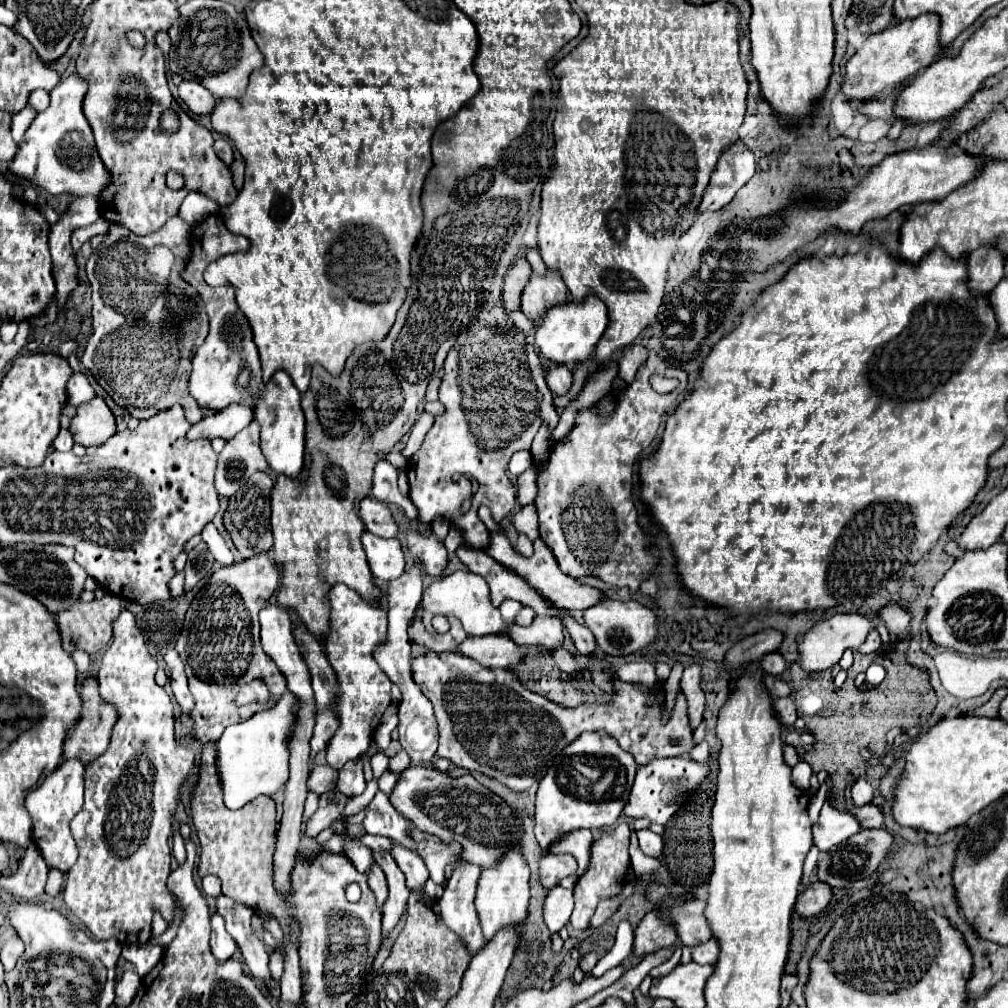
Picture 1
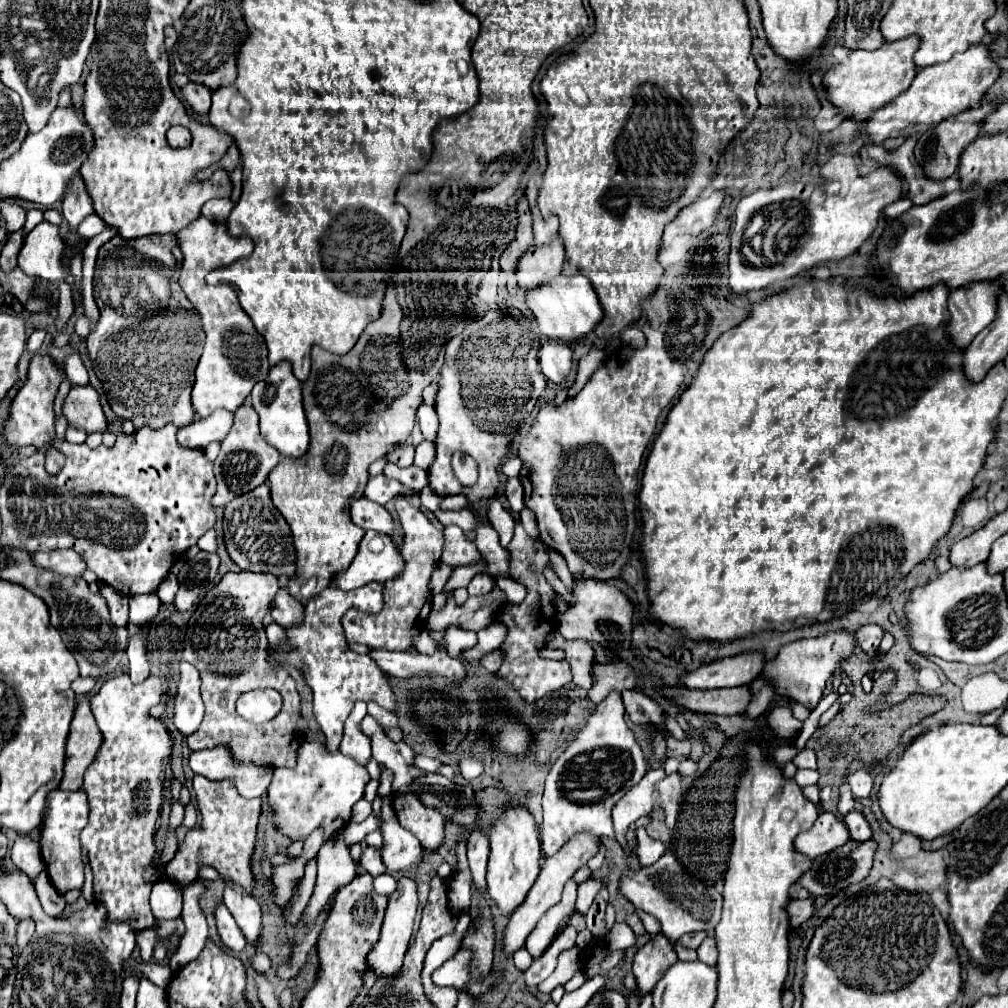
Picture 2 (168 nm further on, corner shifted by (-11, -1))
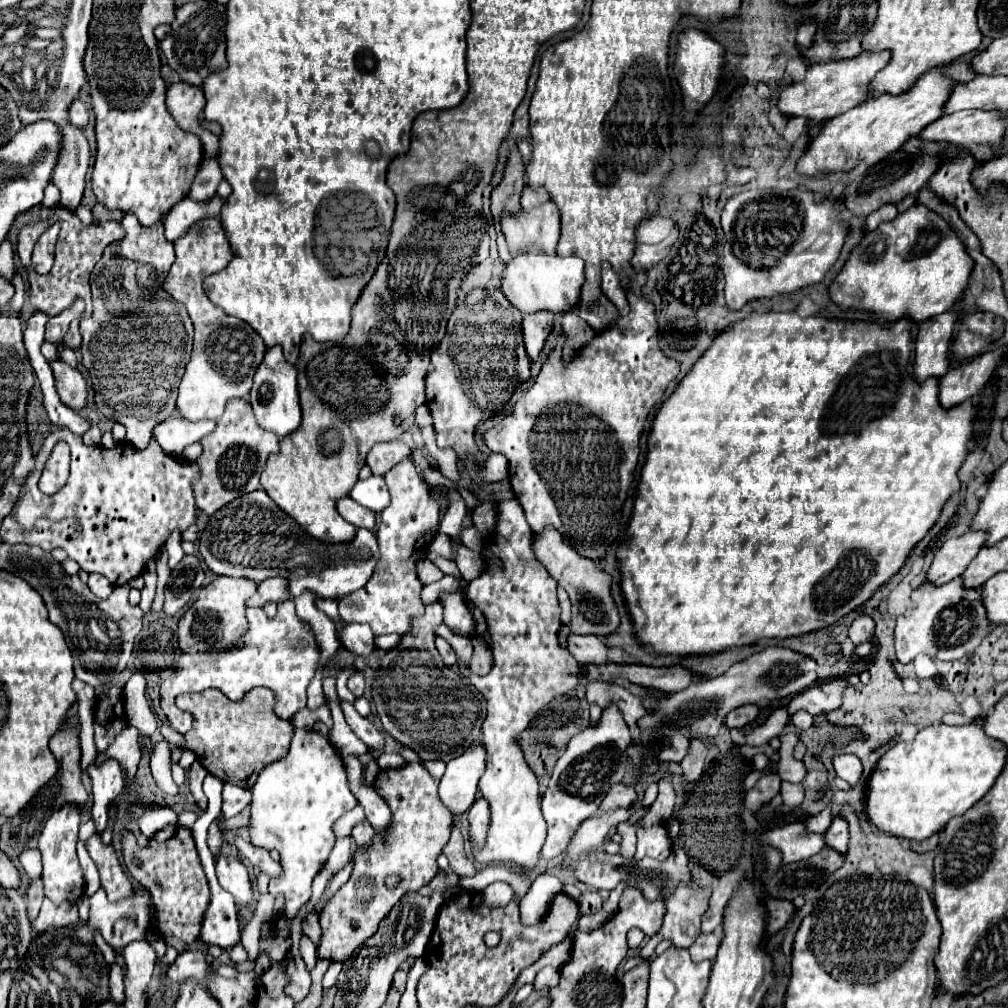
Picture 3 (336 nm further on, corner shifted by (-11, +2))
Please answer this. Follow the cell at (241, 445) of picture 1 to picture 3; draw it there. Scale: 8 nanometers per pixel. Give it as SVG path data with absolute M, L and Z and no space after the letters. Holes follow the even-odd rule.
M231 399L213 433L203 437L201 455L195 459L199 477L195 479L195 505L199 511L213 515L219 507L235 497L259 489L259 475L271 453L279 451L279 437L265 431L253 417L251 405L245 399Z

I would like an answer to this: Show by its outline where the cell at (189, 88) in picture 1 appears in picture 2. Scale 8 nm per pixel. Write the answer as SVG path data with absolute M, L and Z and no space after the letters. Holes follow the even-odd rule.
M189 82L187 86L181 88L181 94L185 96L185 100L191 104L191 108L199 114L205 114L209 112L211 108L211 96L213 96L213 90L203 86L203 84L195 84L195 82Z

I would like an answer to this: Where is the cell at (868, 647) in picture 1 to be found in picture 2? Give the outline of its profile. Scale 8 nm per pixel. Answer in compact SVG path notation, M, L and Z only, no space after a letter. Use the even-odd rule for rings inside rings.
M867 624L867 626L861 626L857 630L857 644L863 652L867 654L873 654L879 650L879 644L881 644L881 638L883 638L883 628L881 626L875 626L875 624Z

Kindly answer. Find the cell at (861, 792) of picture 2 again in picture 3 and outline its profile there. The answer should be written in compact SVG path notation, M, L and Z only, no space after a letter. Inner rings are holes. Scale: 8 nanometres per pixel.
M837 753L837 755L833 755L833 767L835 767L837 777L845 779L851 785L857 783L861 779L861 775L863 775L861 761L853 753Z

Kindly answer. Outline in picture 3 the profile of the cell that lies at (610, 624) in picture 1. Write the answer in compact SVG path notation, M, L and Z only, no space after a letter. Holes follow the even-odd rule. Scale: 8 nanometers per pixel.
M543 529L541 533L533 533L533 551L535 559L543 563L547 573L569 593L573 611L571 611L571 623L573 631L579 635L595 635L599 639L605 639L609 633L613 633L619 627L619 615L617 607L611 599L611 577L601 571L595 561L579 555L573 547L569 547L561 533L557 529Z

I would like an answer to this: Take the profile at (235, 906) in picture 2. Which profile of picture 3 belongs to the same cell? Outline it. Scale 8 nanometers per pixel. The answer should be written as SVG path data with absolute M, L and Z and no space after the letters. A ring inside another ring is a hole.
M219 853L215 859L215 869L217 869L217 879L221 887L235 897L237 907L247 907L253 899L253 891L251 891L251 881L243 861L237 859L235 855Z

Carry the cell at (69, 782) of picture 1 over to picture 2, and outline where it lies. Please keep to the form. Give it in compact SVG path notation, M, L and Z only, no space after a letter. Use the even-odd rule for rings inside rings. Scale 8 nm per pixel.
M83 788L75 792L64 792L63 790L51 790L47 794L47 814L43 818L41 826L41 856L45 860L45 870L57 888L57 892L67 892L67 890L81 890L83 888L83 860L81 860L81 844L79 844L79 834L87 824L87 794Z

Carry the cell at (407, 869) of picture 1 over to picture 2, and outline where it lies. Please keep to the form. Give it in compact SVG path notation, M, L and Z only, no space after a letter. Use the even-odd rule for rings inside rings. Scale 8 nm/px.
M389 796L383 798L383 810L381 810L381 832L383 832L383 862L389 872L397 870L409 870L419 868L423 862L423 846L421 842L407 832L395 818L393 800Z

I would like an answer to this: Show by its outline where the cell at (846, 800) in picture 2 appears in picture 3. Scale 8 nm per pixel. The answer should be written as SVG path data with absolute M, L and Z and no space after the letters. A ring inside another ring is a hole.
M823 809L821 813L803 819L805 829L809 833L825 833L827 831L827 825L831 825L831 821L833 821L833 817L831 817L831 811L829 809Z

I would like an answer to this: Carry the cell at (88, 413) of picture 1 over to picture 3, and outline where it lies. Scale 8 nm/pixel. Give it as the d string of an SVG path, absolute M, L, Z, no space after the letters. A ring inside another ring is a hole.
M59 355L55 361L49 361L49 365L53 371L55 387L57 387L61 401L75 411L83 409L85 401L87 401L87 385L85 385L85 379L81 377L81 373L77 369L69 367L67 363L63 363Z

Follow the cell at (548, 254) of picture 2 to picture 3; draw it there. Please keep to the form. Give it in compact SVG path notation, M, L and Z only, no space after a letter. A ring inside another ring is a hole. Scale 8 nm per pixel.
M547 201L531 211L503 211L501 227L507 237L507 245L513 255L529 245L537 245L545 253L555 253L559 241L559 209L553 201Z

